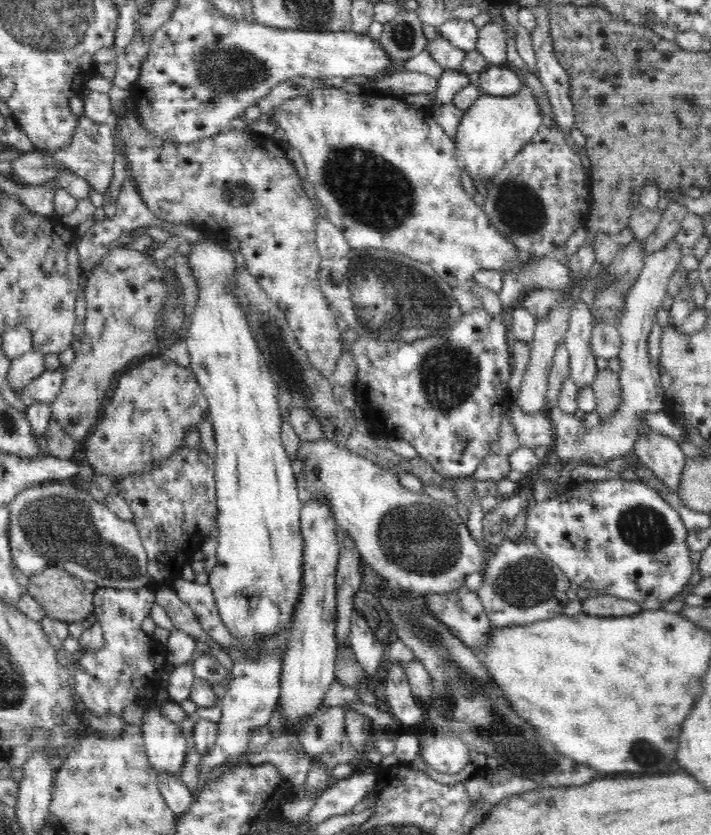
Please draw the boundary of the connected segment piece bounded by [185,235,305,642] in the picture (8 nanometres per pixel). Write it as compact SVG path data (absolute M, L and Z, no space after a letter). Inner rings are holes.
M208 235L196 243L185 246L189 252L189 266L199 286L199 299L191 316L192 324L186 333L186 344L190 354L190 367L194 371L202 392L209 404L209 419L214 431L216 445L214 480L216 487L215 532L218 531L216 568L209 579L204 579L212 588L214 599L224 626L241 642L254 642L244 638L254 634L254 626L248 626L248 614L256 608L260 594L274 600L282 612L280 624L292 626L297 603L303 592L304 538L300 512L303 502L297 493L293 468L281 441L282 412L266 359L262 356L254 335L248 327L248 319L239 307L231 291L235 284L235 260L220 247L219 240L208 242ZM246 594L252 596L248 608L244 608Z

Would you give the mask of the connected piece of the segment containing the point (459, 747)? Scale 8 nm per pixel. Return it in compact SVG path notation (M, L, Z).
M427 729L419 735L419 740L421 740L420 758L438 772L456 774L471 762L469 755L471 749L464 740L434 735Z

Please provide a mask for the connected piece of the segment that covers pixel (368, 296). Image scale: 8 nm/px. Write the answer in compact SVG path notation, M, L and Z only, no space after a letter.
M351 248L346 256L339 259L321 258L317 275L318 280L332 278L336 288L350 288L350 296L356 310L356 328L360 328L360 332L372 332L372 336L387 341L410 343L420 338L448 333L463 314L452 293L453 287L444 282L440 276L428 278L422 263L405 254L381 248Z

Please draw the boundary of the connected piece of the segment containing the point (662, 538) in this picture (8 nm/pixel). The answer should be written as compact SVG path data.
M610 478L583 485L571 484L557 497L535 501L526 517L527 535L536 547L566 574L574 585L598 596L636 602L642 611L656 611L686 590L694 563L688 547L688 530L676 508L644 481Z

